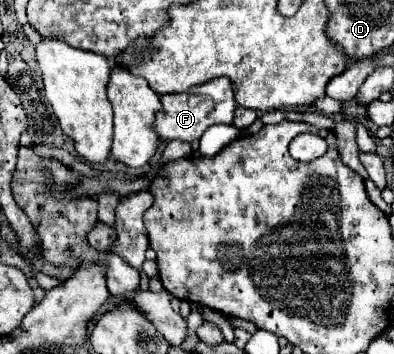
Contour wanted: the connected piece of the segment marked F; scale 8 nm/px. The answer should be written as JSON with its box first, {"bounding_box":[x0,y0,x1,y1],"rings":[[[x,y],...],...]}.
{"bounding_box":[154,76,236,142],"rings":[[[220,76],[220,78],[214,78],[214,80],[204,82],[200,86],[194,86],[184,94],[182,92],[180,94],[164,94],[164,96],[160,96],[160,100],[162,100],[164,108],[162,108],[162,112],[156,114],[154,130],[156,130],[156,134],[162,142],[200,140],[200,136],[206,132],[208,126],[212,126],[212,124],[232,124],[234,108],[236,108],[232,82],[226,76]]]}

